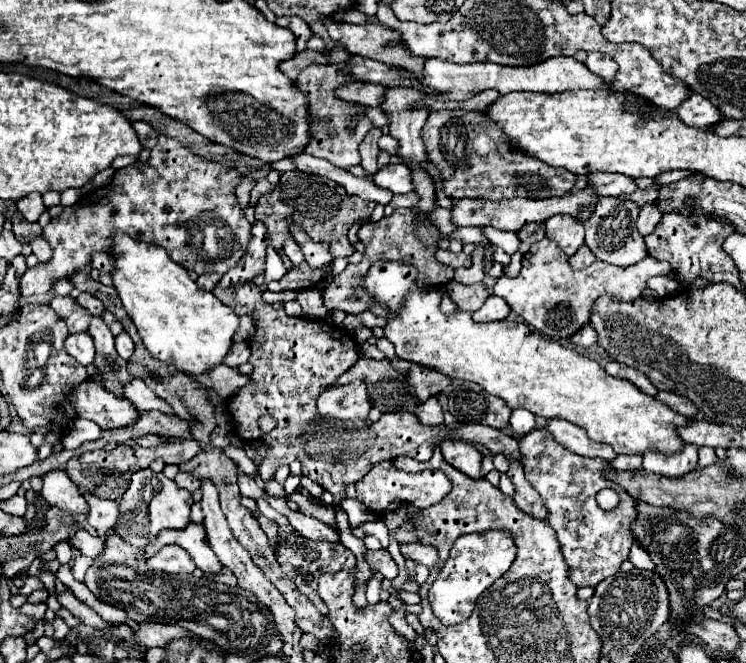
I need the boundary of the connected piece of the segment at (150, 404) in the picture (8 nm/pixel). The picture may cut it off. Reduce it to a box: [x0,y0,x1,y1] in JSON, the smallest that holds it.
[125,378,175,416]

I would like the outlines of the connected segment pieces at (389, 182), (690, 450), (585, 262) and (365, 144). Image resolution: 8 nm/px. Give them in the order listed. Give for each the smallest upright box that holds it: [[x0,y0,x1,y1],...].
[[373,162,413,194],[643,444,697,478],[569,246,595,270],[359,128,381,176]]

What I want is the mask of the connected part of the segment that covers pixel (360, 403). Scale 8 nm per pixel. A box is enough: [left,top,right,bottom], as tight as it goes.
[319,380,371,420]

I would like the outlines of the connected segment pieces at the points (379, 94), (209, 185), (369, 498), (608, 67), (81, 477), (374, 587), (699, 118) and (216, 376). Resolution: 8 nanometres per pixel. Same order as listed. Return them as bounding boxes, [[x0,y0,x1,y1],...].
[[335,82,385,106],[21,134,251,296],[355,460,451,514],[585,52,617,84],[67,448,133,492],[367,572,383,604],[677,94,725,126],[195,364,249,398]]

